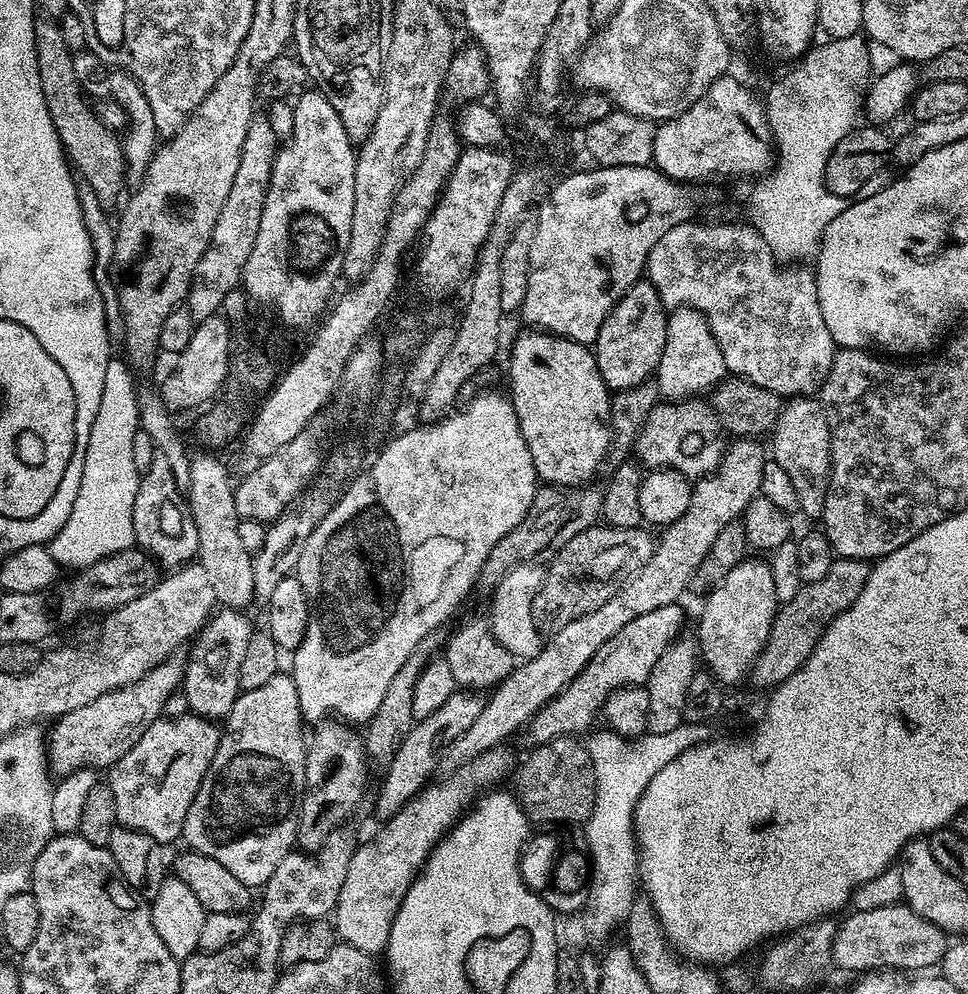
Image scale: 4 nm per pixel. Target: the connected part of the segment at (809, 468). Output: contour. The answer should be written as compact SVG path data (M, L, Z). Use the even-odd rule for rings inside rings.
M811 395L791 397L781 407L776 427L770 433L771 440L771 459L776 460L778 466L782 466L782 470L786 470L786 475L793 480L800 503L799 511L808 516L823 517L832 470L832 447L826 414L819 399Z

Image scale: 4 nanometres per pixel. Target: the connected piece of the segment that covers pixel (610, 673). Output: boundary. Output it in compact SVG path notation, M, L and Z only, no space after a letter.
M679 603L670 606L658 606L658 610L650 610L650 614L641 614L639 618L634 618L634 622L622 626L622 630L618 630L618 634L614 634L614 638L607 640L592 655L587 666L565 686L563 692L557 694L548 704L544 704L537 710L536 715L529 720L526 725L526 732L532 739L531 743L533 745L545 744L558 739L560 736L579 737L581 735L579 732L585 731L584 733L587 733L593 727L591 724L595 722L596 715L597 718L601 715L604 704L612 692L628 685L647 685L658 658L662 658L662 654L666 654L668 647L683 633L680 631L684 628L684 612L680 607Z

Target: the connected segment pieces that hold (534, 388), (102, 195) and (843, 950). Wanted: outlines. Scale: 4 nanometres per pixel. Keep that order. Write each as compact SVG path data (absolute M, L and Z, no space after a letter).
M543 330L524 331L528 332L522 333L513 342L512 353L508 356L508 384L512 387L510 399L522 430L522 438L526 438L536 475L548 486L575 488L587 485L600 464L602 468L612 446L610 389L598 370L591 347L575 344L564 336L554 336Z
M37 19L34 46L38 58L38 78L42 78L42 94L46 98L56 133L60 135L60 143L64 145L64 151L75 171L78 174L80 171L86 187L94 190L103 208L111 209L111 204L119 198L126 181L121 137L99 120L91 103L84 101L85 93L74 74L73 53L63 41L63 31L55 19Z
M907 902L891 904L890 906L878 906L878 910L853 911L839 923L836 937L832 943L832 962L837 969L845 968L848 972L863 974L873 970L909 970L908 968L920 968L916 970L932 970L941 963L944 952L950 943L949 937L934 922L922 918Z

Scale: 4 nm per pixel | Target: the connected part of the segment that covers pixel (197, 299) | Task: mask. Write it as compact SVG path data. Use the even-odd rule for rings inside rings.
M253 118L246 130L246 142L242 142L242 158L238 158L238 170L234 174L234 183L230 185L230 194L226 194L222 214L218 214L218 222L214 222L214 234L210 234L210 242L192 275L186 308L192 311L193 321L199 322L219 313L224 308L224 299L231 292L237 291L241 283L244 267L250 258L250 250L254 250L254 238L258 238L258 222L262 222L262 206L266 202L268 183L272 177L277 151L278 137L270 122L267 118Z

